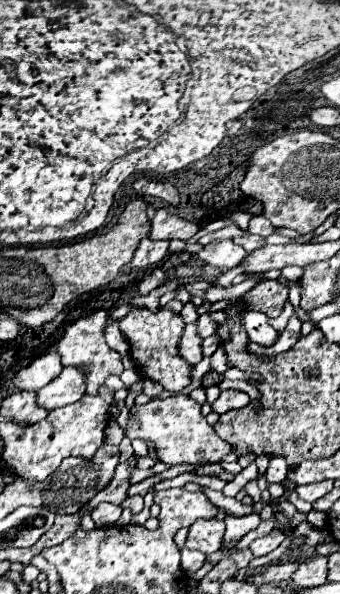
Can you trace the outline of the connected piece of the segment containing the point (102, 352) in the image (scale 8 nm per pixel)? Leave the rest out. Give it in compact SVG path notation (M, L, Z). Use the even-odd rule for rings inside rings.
M103 309L97 310L95 314L79 318L77 322L73 322L65 330L61 342L57 344L57 352L61 354L63 366L77 366L77 368L87 370L87 394L91 394L91 396L99 394L99 388L101 388L101 384L105 382L107 376L123 372L121 356L107 346L107 342L103 338L103 332L101 332L103 325L107 322L107 318L108 312Z

